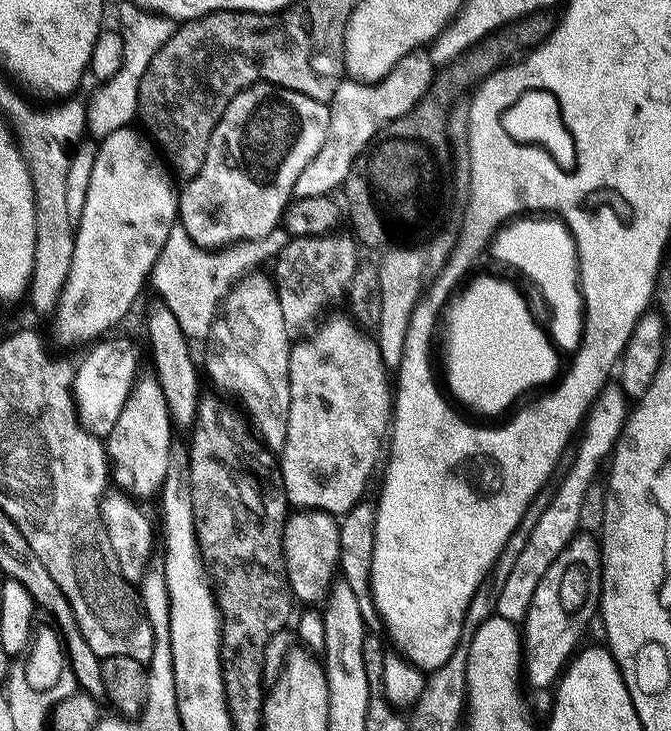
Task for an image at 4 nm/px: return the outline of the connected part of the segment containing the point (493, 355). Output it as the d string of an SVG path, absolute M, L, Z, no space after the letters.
M484 276L478 280L473 279L466 287L465 294L459 295L449 307L446 314L446 325L444 335L446 334L446 374L448 376L448 384L446 386L453 397L460 404L466 406L474 406L482 412L498 412L500 408L507 407L511 400L515 400L523 390L530 388L532 385L541 384L545 380L551 380L553 372L555 372L556 364L560 361L559 351L556 352L553 344L546 336L545 332L538 326L525 298L508 282L504 282L498 278Z

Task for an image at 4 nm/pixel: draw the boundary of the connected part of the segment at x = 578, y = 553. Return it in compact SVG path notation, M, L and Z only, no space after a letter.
M577 535L561 557L550 566L549 573L538 585L528 616L522 623L522 668L525 673L528 671L528 680L536 688L551 689L564 675L581 647L580 639L587 634L592 619L597 619L600 610L600 599L604 597L604 558L600 555L597 537L584 535Z

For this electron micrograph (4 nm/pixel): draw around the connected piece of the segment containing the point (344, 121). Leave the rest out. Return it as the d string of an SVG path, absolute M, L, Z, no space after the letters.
M421 50L402 58L396 69L385 80L379 80L376 84L361 84L359 80L351 78L339 84L330 105L330 134L326 138L326 146L322 146L322 150L318 150L318 158L314 158L314 162L310 162L306 170L302 170L295 199L305 200L339 193L345 182L353 179L361 154L376 139L378 133L403 116L409 116L422 102L422 98L426 98L433 83L432 57L427 51Z

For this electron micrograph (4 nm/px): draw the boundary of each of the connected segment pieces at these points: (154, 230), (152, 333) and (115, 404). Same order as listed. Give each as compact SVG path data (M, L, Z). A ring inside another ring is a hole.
M135 127L118 130L118 134L110 134L96 150L94 178L90 180L90 194L86 194L86 210L82 210L82 218L79 220L78 227L74 232L76 245L74 246L74 254L72 255L70 274L66 278L66 286L60 295L60 305L56 307L54 313L54 321L56 320L56 340L60 344L65 344L68 348L74 347L75 344L95 345L97 341L107 337L111 333L108 332L111 328L118 327L131 314L132 307L136 304L136 299L143 294L144 287L146 289L149 287L152 271L156 268L158 258L162 254L162 250L166 246L170 234L178 226L178 192L177 189L172 189L174 180L170 175L170 169L162 159L161 153L158 151L155 143L143 131L140 131L141 133L136 131L137 129Z
M156 302L148 312L148 338L156 368L154 374L159 385L162 386L173 425L177 429L191 429L199 416L199 407L202 403L200 378L190 350L189 337L179 326L177 316L163 302Z
M105 339L91 349L92 352L76 368L76 408L80 411L80 420L88 432L107 438L118 426L122 410L141 375L140 352L128 340Z

